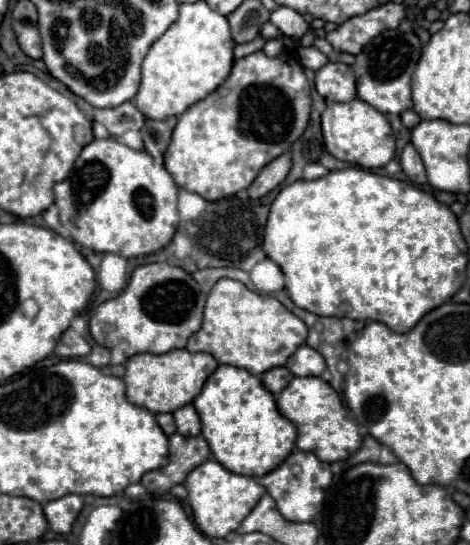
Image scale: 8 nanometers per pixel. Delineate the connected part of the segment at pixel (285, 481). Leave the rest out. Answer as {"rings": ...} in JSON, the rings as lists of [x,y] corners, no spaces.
{"rings":[[[294,450],[278,468],[260,476],[258,482],[266,488],[270,496],[274,496],[278,510],[282,512],[282,516],[286,516],[286,520],[310,522],[322,510],[326,490],[332,484],[332,472],[330,472],[330,464],[318,460],[312,452]]]}

